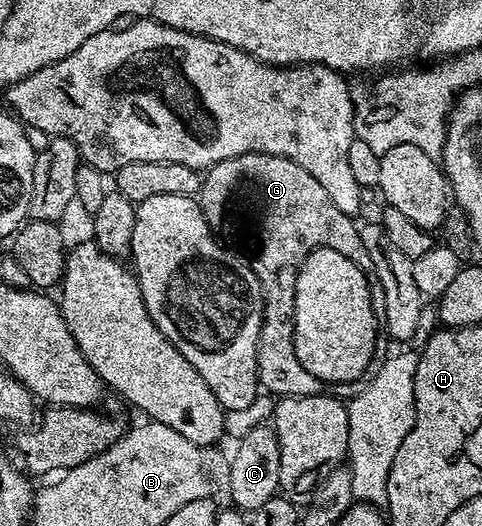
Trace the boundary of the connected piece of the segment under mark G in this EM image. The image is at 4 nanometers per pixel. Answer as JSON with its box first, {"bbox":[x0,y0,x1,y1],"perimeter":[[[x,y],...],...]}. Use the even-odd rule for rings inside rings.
{"bbox":[199,154,372,398],"perimeter":[[[240,154],[208,167],[201,180],[199,205],[214,232],[238,222],[245,241],[244,253],[257,250],[251,265],[261,285],[262,324],[256,358],[260,387],[277,398],[322,393],[322,381],[301,366],[291,343],[289,307],[293,304],[294,282],[304,258],[321,246],[343,253],[365,275],[372,275],[371,256],[363,248],[358,223],[331,204],[323,184],[307,168],[274,154]]]}

